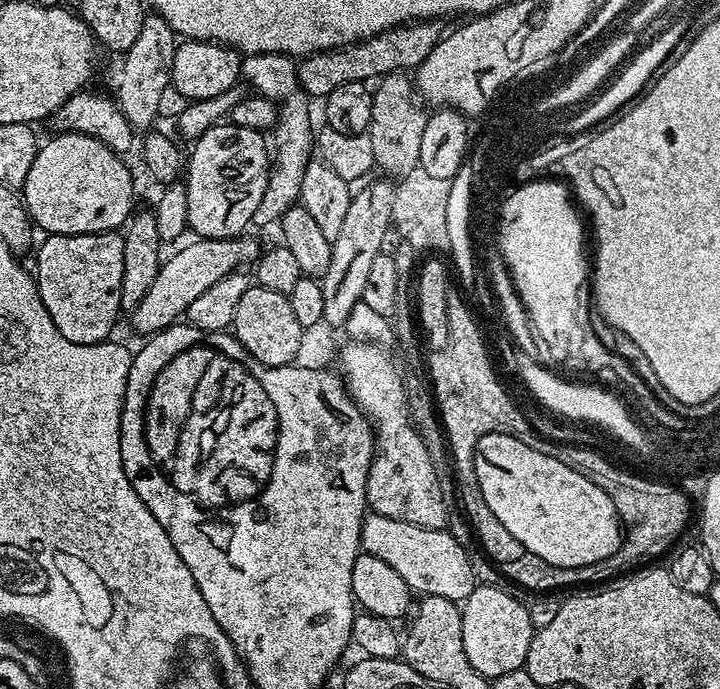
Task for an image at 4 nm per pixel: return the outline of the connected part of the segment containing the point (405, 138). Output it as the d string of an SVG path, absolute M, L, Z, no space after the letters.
M407 71L392 72L383 77L372 93L372 117L367 130L371 145L374 146L375 167L389 172L384 174L395 178L403 178L417 171L422 150L422 130L426 130L429 115L429 109Z

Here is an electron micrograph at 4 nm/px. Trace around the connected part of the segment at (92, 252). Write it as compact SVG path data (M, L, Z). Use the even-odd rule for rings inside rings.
M119 231L115 232L87 232L86 234L78 234L77 236L53 236L51 234L43 237L45 240L41 242L40 249L36 252L36 272L34 268L34 279L36 289L42 298L42 306L46 306L46 314L50 314L50 318L54 322L54 326L58 326L58 334L62 334L62 338L70 338L70 342L78 342L79 344L98 344L109 339L108 336L112 332L112 327L116 324L116 315L121 315L122 309L120 299L122 298L122 246L124 245L124 237Z

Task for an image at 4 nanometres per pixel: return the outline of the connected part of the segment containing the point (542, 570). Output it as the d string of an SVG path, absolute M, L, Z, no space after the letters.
M609 462L604 468L583 468L581 473L586 478L590 478L590 482L594 482L608 497L610 502L614 502L616 507L616 515L620 517L621 525L623 525L623 539L620 541L620 549L617 550L610 558L606 558L597 564L590 566L554 566L554 562L546 562L546 558L538 558L538 554L530 554L526 551L521 551L521 554L514 562L506 562L502 566L502 572L505 572L513 581L515 587L524 588L528 594L539 594L541 592L556 592L560 588L572 588L568 590L576 590L579 584L588 584L584 586L604 586L609 582L641 567L636 558L640 554L654 550L661 550L660 546L668 540L664 538L670 532L677 532L680 537L683 537L688 524L688 504L690 506L689 497L684 494L678 487L673 487L668 482L655 484L652 480L641 478L638 482L630 482L630 477L633 473L628 470L616 468L616 464Z

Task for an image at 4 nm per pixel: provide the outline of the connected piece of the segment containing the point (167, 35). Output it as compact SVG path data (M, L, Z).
M153 12L145 15L137 41L124 54L124 64L118 80L118 94L116 93L117 104L133 131L147 131L155 125L154 120L159 119L158 105L164 89L171 85L177 43L178 37L165 19Z

